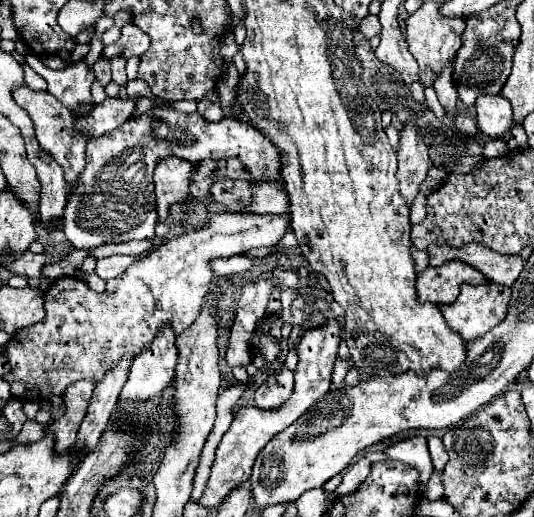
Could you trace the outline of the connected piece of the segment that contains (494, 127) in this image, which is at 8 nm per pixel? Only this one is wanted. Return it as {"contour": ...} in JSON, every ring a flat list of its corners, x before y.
{"contour":[[484,95,476,99,476,123,488,137,502,137,512,127,510,103,500,95]]}

